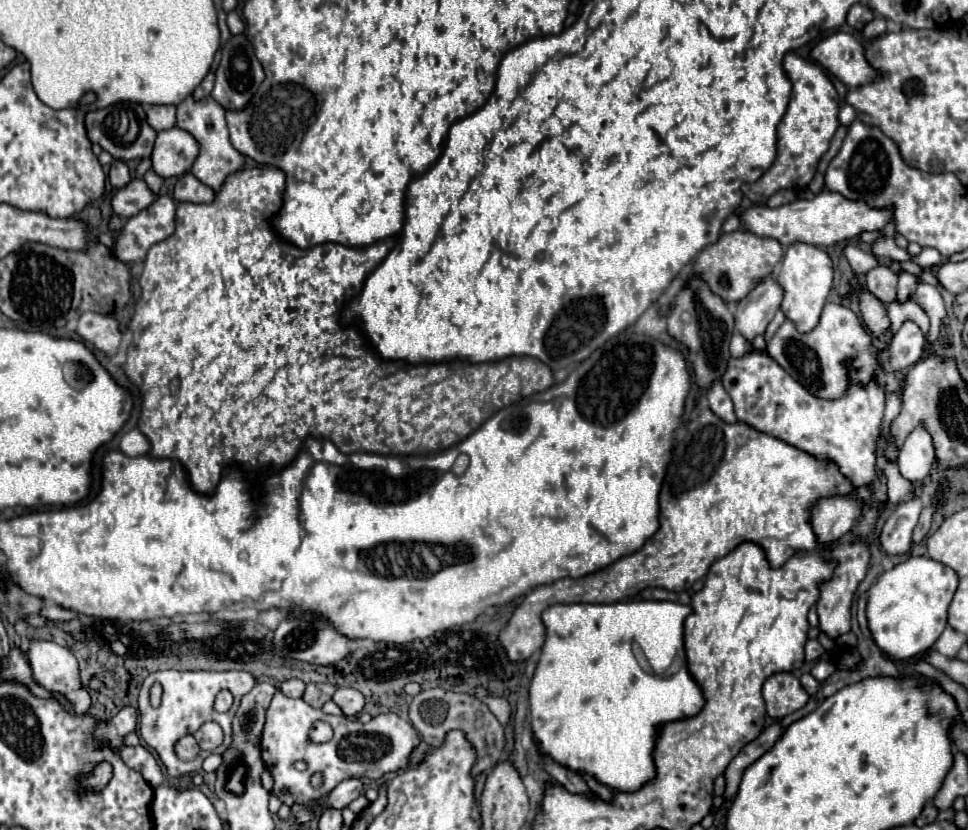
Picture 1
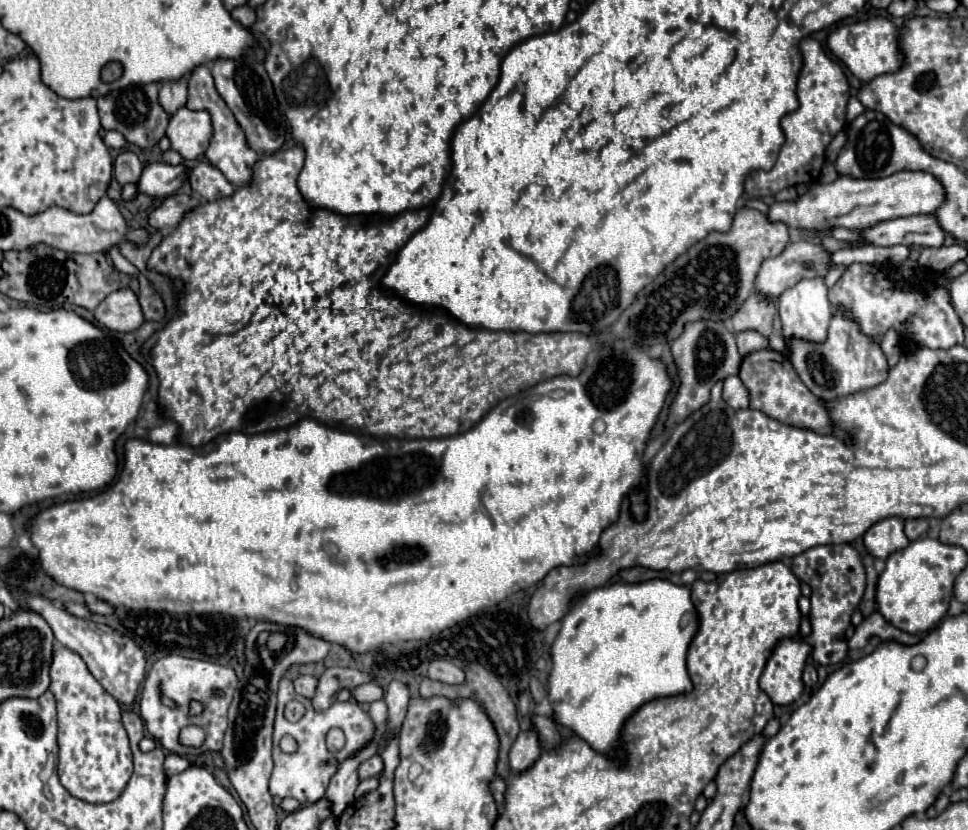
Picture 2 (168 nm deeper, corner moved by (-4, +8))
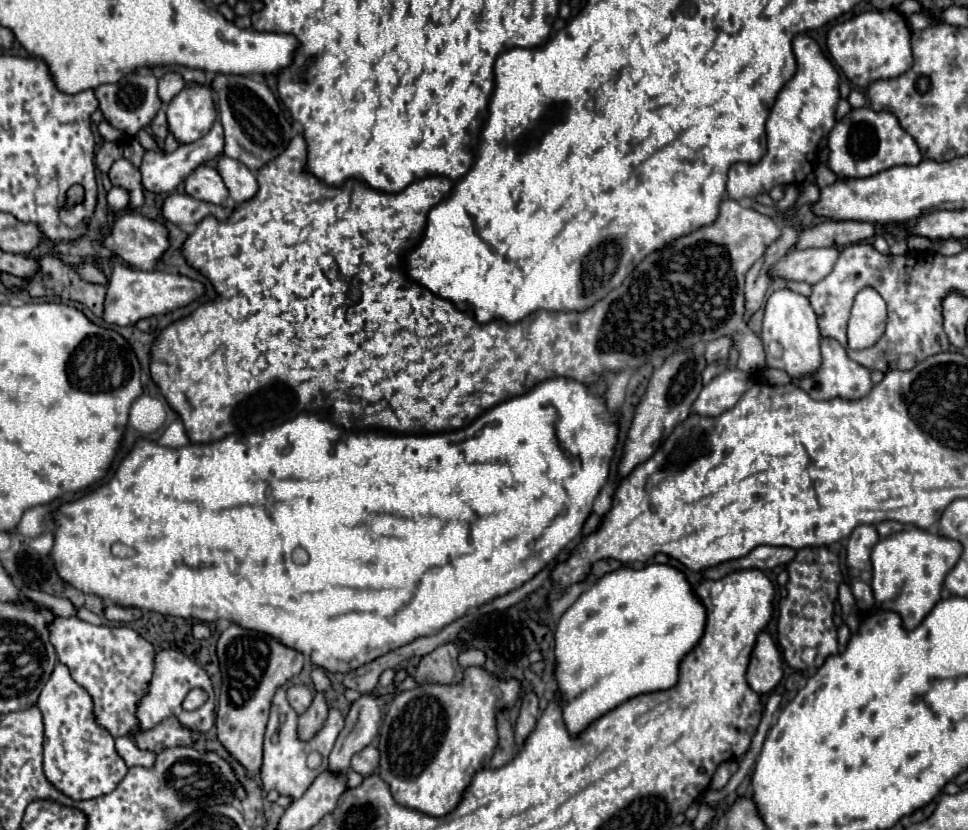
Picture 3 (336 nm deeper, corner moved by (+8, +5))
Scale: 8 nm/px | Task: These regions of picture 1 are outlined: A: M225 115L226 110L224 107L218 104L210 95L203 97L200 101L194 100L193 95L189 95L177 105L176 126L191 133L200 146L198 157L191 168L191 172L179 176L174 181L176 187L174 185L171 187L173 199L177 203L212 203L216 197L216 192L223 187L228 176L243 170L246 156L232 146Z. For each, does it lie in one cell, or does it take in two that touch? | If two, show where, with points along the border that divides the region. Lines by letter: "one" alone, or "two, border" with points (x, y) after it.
A: two, border (191, 171), (203, 182), (215, 192)

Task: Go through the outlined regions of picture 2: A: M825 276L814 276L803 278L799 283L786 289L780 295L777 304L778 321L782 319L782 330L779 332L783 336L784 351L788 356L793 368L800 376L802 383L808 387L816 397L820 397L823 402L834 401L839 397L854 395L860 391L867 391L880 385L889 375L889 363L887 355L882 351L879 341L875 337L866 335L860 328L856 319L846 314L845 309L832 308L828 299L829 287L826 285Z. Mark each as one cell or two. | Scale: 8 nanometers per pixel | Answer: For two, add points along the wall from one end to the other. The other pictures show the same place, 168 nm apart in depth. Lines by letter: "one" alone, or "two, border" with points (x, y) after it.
A: two, border (833, 308), (823, 340), (808, 340), (796, 336), (783, 337)

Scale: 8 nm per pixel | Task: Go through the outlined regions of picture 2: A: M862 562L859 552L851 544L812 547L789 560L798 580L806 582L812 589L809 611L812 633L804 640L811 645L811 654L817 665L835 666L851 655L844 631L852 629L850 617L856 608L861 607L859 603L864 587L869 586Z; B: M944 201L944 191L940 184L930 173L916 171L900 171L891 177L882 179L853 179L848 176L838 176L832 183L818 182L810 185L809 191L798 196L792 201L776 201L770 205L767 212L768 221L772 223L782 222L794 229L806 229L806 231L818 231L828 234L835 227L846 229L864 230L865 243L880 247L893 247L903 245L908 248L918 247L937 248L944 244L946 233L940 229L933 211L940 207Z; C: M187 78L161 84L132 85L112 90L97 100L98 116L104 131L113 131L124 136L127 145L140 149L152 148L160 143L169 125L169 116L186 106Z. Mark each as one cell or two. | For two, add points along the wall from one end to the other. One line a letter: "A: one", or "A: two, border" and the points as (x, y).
A: one
B: two, border (932, 214), (890, 218), (882, 220), (864, 230)
C: two, border (159, 84), (157, 101), (161, 108), (169, 115)

